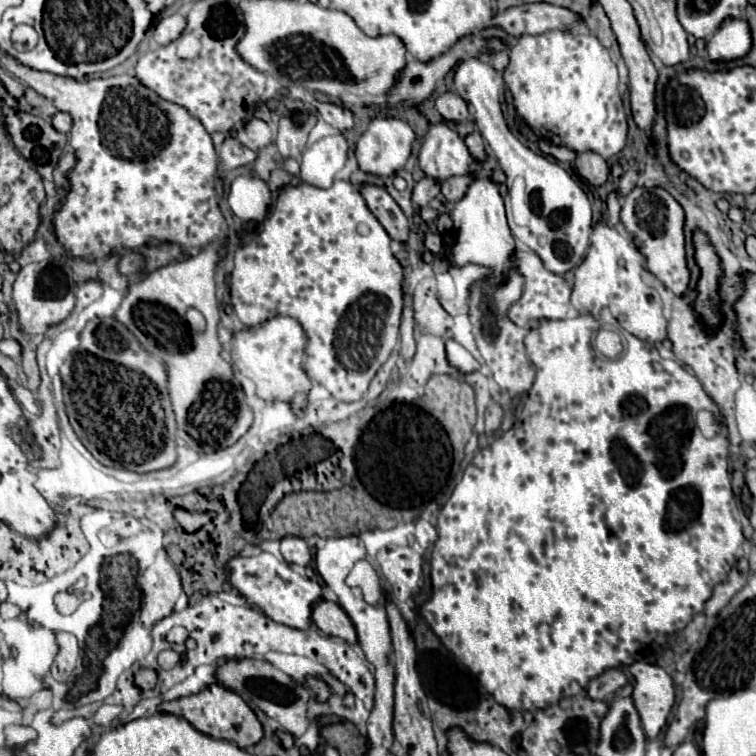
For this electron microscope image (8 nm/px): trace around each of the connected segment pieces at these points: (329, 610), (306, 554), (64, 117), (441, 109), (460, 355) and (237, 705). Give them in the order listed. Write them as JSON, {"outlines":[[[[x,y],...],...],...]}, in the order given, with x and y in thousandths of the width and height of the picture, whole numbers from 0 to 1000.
{"outlines":[[[[423,795],[423,800],[418,800],[418,811],[413,811],[413,819],[418,821],[418,829],[429,840],[450,843],[463,853],[474,853],[471,832],[468,832],[463,816],[455,811],[455,806],[447,798]]],[[[376,710],[370,716],[370,731],[381,745],[392,745],[392,747],[399,747],[399,750],[405,750],[413,739],[405,716],[397,713],[397,710]]],[[[77,147],[77,149],[69,155],[69,165],[71,165],[71,171],[79,173],[79,176],[93,176],[93,171],[95,171],[95,155],[93,155],[90,149]]],[[[590,120],[577,128],[577,144],[587,157],[595,160],[616,160],[619,157],[619,136],[601,120]]],[[[590,448],[590,467],[593,467],[593,478],[598,478],[598,483],[603,483],[611,493],[622,493],[622,491],[632,488],[632,480],[622,470],[622,464],[616,464],[601,448]]],[[[283,903],[275,911],[251,919],[251,922],[238,922],[233,927],[214,927],[209,933],[209,940],[214,943],[228,943],[235,948],[243,948],[246,954],[254,956],[257,964],[262,964],[270,972],[278,972],[283,978],[299,978],[299,980],[310,980],[315,988],[325,991],[331,985],[339,985],[347,975],[347,959],[341,954],[341,948],[336,946],[336,940],[323,930],[323,925],[317,919],[312,919],[310,914]]]]}

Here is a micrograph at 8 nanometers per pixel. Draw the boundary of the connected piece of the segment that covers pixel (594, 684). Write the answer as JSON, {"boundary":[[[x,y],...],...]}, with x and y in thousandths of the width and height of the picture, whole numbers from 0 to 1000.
{"boundary":[[[804,885],[780,901],[778,919],[783,925],[810,925],[815,919],[815,914],[820,909],[825,909],[828,903],[831,903],[831,896],[823,885]]]}

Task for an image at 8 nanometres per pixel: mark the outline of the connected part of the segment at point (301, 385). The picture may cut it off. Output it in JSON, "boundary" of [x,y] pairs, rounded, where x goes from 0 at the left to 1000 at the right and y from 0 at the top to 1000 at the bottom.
{"boundary":[[[357,419],[341,433],[323,433],[307,440],[304,478],[310,485],[336,504],[339,522],[354,533],[376,530],[389,541],[405,541],[413,504],[402,491],[405,475],[405,440],[386,419]]]}

